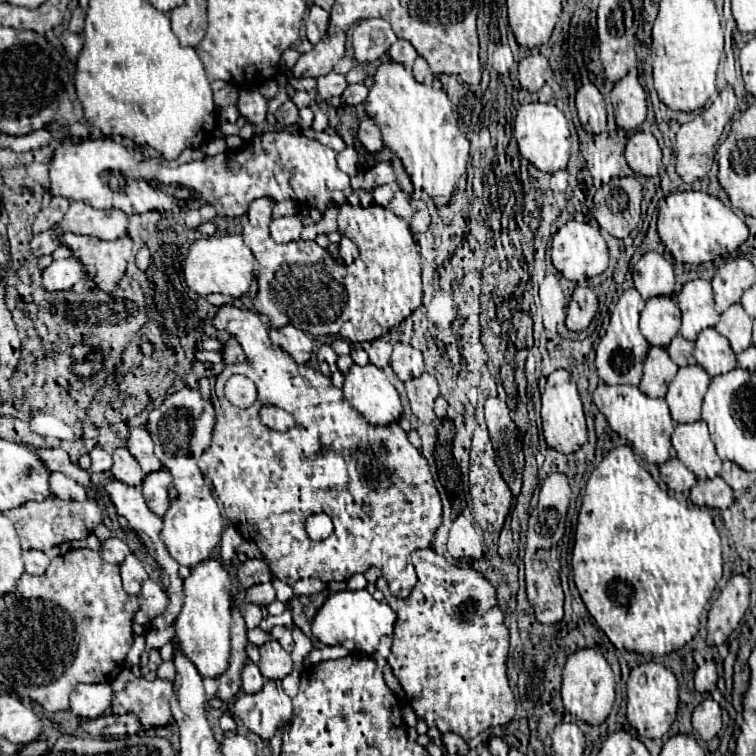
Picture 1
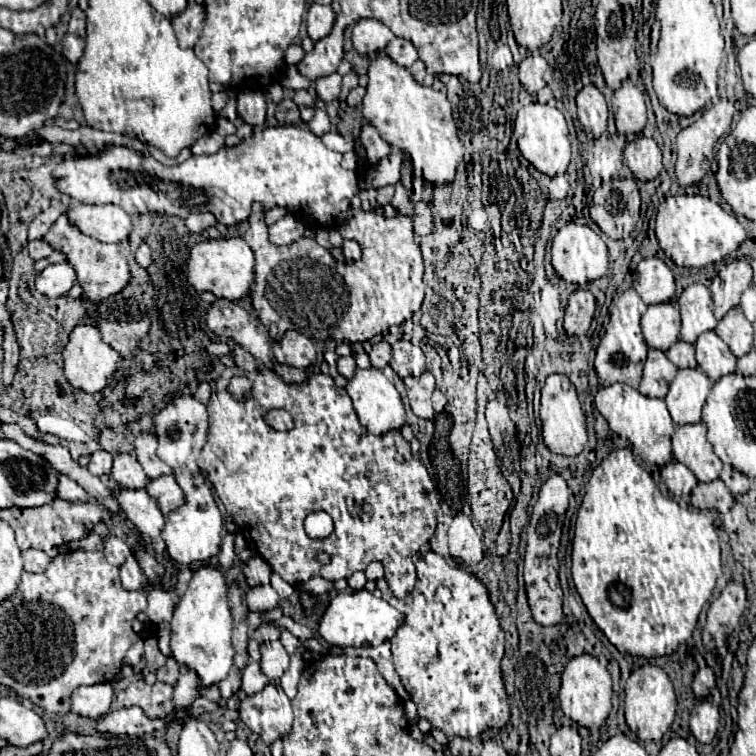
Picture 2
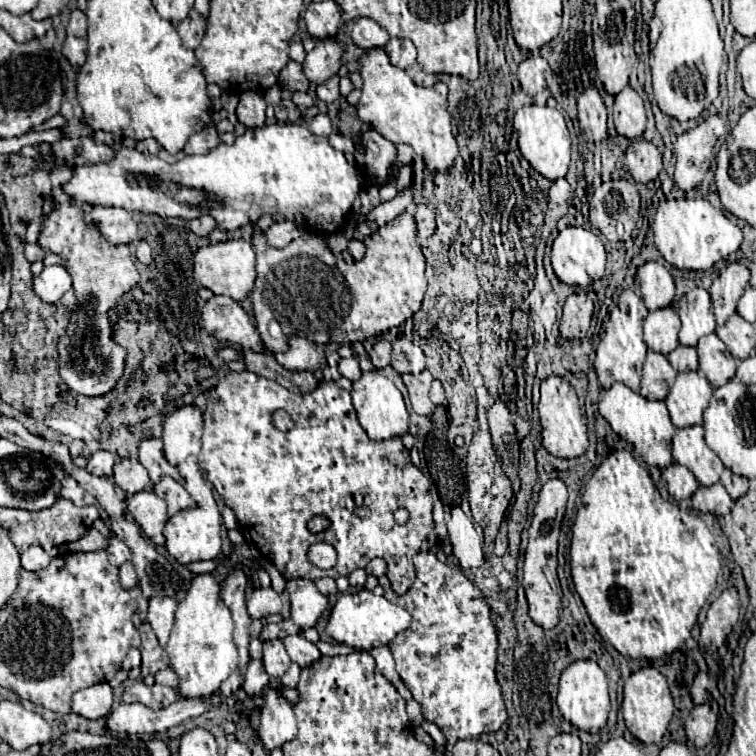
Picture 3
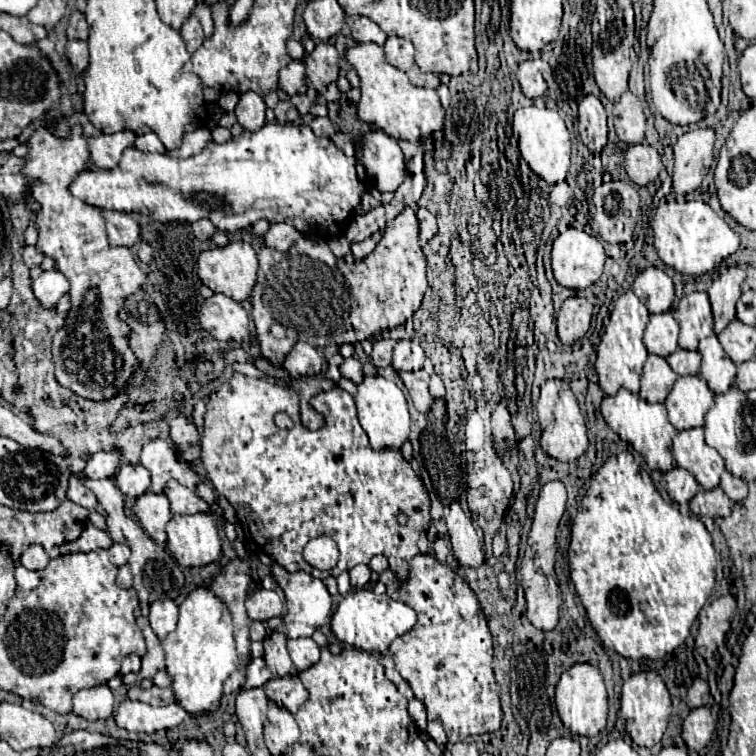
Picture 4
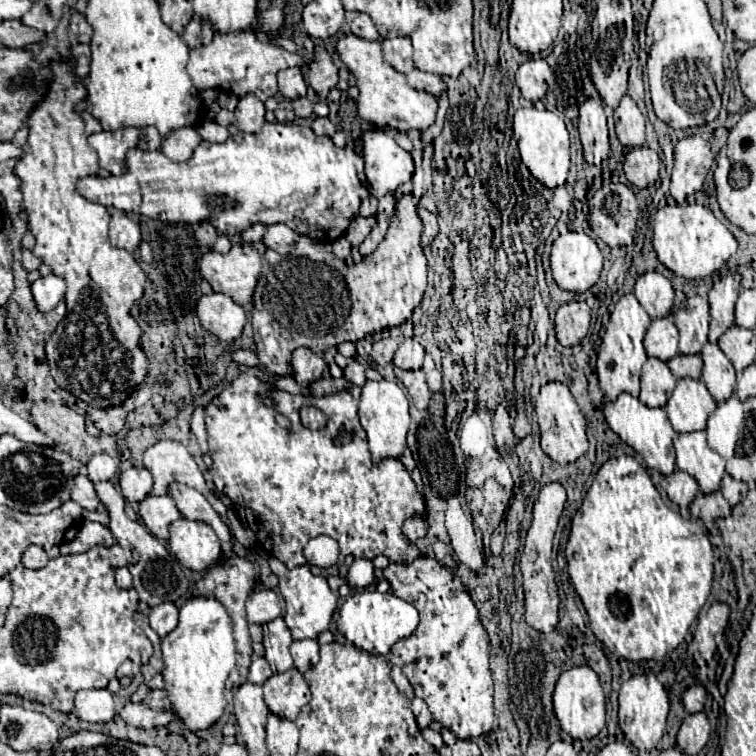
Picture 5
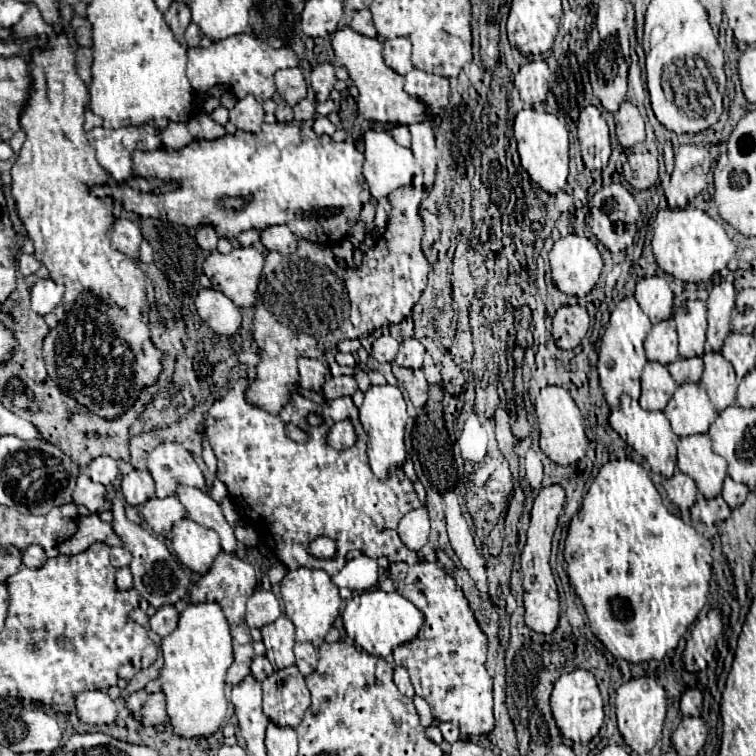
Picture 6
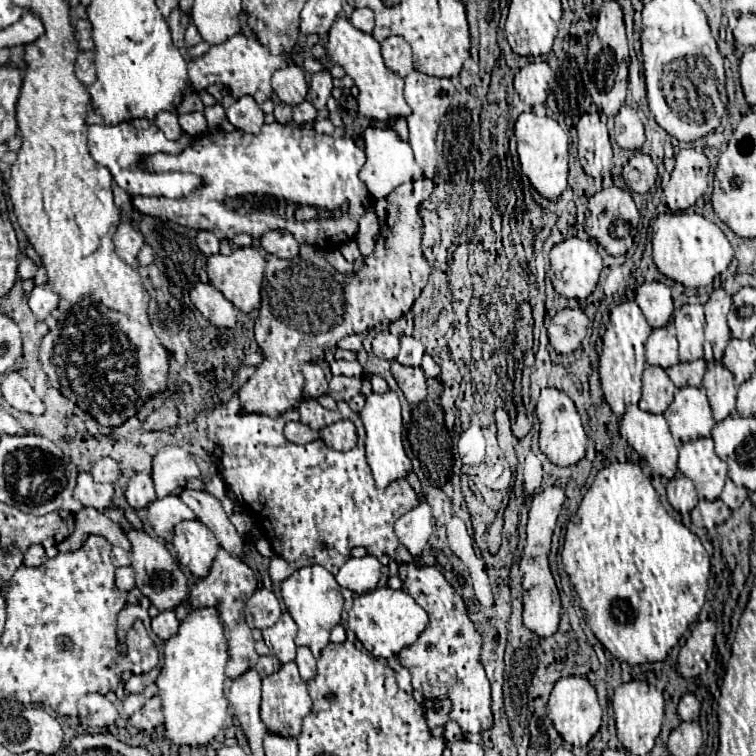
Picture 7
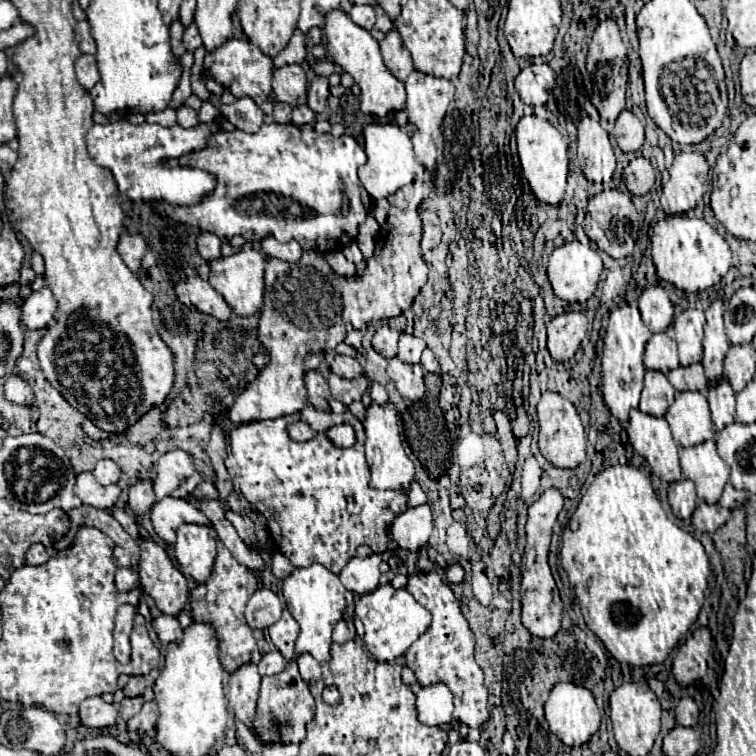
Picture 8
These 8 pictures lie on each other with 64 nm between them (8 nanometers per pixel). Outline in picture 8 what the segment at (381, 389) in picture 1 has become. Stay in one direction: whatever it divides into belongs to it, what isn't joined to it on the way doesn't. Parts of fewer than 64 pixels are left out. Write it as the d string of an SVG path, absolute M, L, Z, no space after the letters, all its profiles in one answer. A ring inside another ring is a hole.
M372 402L366 408L366 418L364 418L364 428L366 428L366 460L372 472L370 486L380 488L380 490L398 490L398 488L408 488L412 478L414 478L414 464L406 456L402 442L400 442L400 430L398 430L398 410L394 404L376 404Z

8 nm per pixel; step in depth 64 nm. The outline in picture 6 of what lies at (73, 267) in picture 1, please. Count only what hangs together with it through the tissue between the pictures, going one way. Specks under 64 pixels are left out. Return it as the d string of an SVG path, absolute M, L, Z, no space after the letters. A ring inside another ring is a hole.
M46 278L46 280L38 280L32 286L32 310L38 314L48 314L52 312L60 300L64 296L64 288L62 284L56 284L54 280Z

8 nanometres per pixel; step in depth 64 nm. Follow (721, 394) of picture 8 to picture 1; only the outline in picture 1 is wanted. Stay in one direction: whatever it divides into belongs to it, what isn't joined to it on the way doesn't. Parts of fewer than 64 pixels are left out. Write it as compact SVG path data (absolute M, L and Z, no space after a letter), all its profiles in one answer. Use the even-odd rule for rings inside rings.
M706 328L698 334L694 358L710 376L724 374L736 368L734 350L730 342L720 332L716 332L716 328Z

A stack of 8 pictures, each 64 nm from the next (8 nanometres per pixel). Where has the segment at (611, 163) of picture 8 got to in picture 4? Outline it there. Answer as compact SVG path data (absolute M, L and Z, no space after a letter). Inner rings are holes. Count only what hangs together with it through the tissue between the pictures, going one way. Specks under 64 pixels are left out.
M588 94L578 104L578 132L582 142L592 150L600 152L608 140L606 110L598 96Z

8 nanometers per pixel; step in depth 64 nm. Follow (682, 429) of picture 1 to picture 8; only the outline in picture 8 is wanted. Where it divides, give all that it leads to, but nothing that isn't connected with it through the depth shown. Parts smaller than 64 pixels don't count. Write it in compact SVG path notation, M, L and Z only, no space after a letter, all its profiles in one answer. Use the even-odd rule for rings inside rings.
M706 440L698 446L680 450L680 466L682 476L696 484L698 498L714 504L720 500L724 484L728 482L730 468L718 456L714 440Z

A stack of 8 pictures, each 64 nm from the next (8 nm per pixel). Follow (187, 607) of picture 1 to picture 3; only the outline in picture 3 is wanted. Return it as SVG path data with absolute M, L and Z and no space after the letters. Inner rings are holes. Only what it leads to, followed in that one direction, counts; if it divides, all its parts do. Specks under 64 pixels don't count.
M198 574L184 600L178 604L174 614L174 628L166 644L170 666L180 678L178 692L186 698L208 698L218 692L220 682L226 680L238 666L238 652L232 642L232 616L220 598L222 584L214 574Z

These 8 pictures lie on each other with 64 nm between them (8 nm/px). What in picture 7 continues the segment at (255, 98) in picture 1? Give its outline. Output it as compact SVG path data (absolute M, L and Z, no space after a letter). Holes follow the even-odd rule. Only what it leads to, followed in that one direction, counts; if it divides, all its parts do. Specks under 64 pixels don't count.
M244 96L244 98L236 100L226 110L226 116L238 130L244 130L250 134L258 134L264 124L264 112L252 96Z

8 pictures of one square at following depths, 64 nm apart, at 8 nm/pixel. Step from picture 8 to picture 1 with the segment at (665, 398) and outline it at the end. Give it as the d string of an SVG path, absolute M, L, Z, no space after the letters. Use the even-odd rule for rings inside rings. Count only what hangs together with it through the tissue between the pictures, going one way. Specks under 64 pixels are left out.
M652 346L648 352L648 360L644 362L644 376L640 382L640 390L648 396L662 398L676 372L678 366L670 360L668 352L664 348Z

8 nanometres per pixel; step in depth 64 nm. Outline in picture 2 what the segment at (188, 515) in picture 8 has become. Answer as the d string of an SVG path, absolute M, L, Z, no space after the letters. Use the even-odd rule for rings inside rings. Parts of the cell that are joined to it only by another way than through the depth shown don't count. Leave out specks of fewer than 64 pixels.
M120 488L116 492L116 500L120 504L120 510L126 514L126 518L140 532L140 538L144 540L146 548L154 550L162 558L168 558L166 544L160 536L164 526L164 516L158 510L158 504L146 494L146 490Z

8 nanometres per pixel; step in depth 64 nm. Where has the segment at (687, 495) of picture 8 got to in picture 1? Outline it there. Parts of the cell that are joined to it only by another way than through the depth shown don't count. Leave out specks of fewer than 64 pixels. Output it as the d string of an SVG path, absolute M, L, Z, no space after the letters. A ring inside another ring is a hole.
M670 458L664 464L660 464L660 478L676 494L684 494L696 484L694 472L690 472L678 458Z

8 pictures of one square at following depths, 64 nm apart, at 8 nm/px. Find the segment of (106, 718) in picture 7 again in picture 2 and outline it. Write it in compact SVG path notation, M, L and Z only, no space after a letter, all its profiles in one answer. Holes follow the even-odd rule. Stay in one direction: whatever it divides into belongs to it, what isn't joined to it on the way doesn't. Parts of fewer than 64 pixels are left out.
M94 684L94 686L78 686L72 692L72 712L86 718L100 718L108 714L112 704L112 684Z

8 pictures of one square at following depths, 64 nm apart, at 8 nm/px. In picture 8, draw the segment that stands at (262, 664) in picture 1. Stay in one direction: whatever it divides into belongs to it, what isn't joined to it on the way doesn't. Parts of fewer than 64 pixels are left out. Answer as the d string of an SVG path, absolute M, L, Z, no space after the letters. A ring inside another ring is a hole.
M284 610L282 618L267 630L270 640L282 652L282 656L286 656L286 660L292 660L294 658L294 640L300 630L296 620L292 618L292 614L288 610Z

